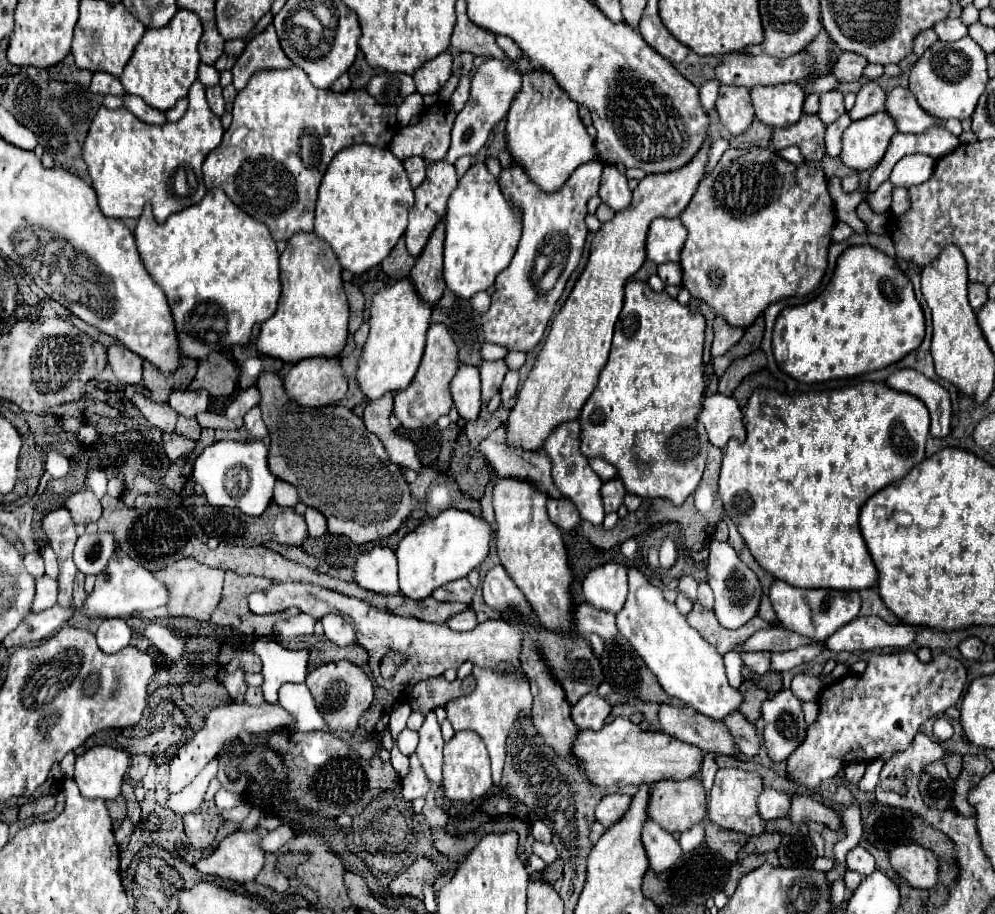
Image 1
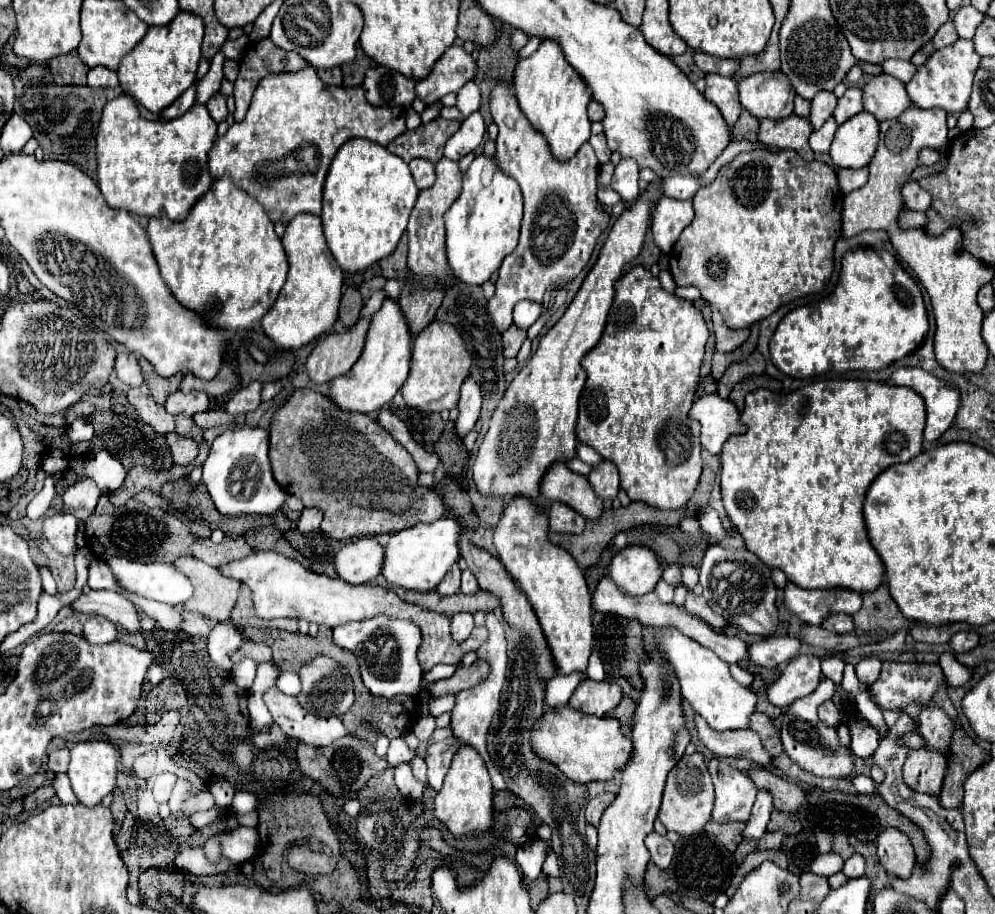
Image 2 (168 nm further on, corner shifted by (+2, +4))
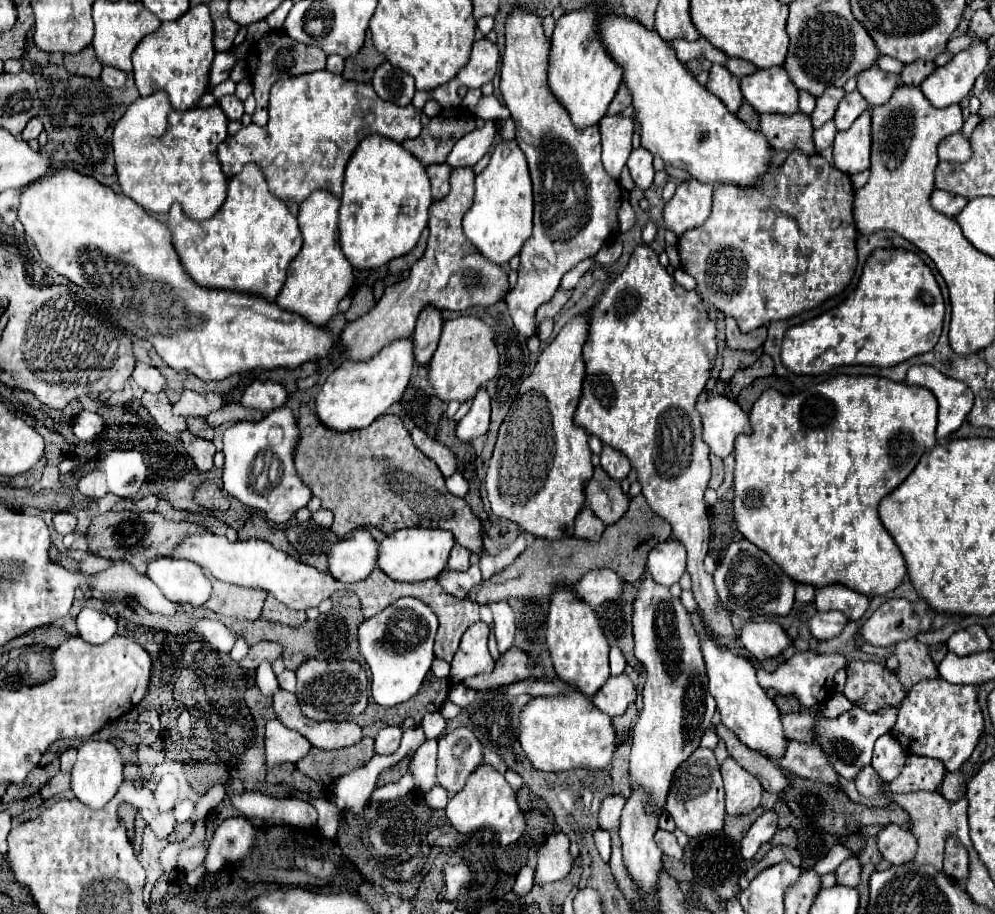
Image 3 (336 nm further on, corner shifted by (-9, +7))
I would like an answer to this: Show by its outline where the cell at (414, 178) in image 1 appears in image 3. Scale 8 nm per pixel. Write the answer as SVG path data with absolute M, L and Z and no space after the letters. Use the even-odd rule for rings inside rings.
M429 165L427 167L427 175L431 179L431 189L433 189L433 199L443 199L449 193L449 173L451 167L449 165Z

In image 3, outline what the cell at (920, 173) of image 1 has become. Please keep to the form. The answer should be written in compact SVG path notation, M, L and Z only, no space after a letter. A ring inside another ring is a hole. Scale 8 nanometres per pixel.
M953 133L951 137L945 137L939 143L939 159L941 161L967 161L971 157L973 149L969 147L969 141L961 133Z

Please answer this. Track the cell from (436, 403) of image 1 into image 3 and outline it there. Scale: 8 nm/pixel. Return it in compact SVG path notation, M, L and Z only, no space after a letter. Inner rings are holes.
M461 315L445 321L439 347L429 363L429 383L441 401L463 403L473 399L475 393L495 377L499 371L499 349L493 339L491 327L473 315Z

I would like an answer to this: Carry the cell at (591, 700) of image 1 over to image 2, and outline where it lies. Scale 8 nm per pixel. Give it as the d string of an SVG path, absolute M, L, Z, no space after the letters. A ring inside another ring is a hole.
M588 678L576 688L576 692L572 694L568 706L572 710L602 718L610 710L614 710L620 700L622 700L622 690L620 690L618 684L594 682L594 680Z

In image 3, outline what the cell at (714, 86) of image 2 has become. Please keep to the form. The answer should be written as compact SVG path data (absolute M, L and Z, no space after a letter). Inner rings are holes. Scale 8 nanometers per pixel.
M713 65L709 69L709 81L707 81L705 87L715 97L719 97L731 113L737 113L737 109L743 103L743 95L741 95L741 89L739 89L739 79L733 77L723 65Z

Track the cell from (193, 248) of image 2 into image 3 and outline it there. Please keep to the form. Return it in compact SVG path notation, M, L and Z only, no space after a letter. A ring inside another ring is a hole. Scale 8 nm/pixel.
M247 165L237 177L231 177L223 207L205 221L189 221L175 203L169 211L169 229L181 263L195 283L209 289L253 293L269 301L275 301L279 295L289 263L299 253L303 241L297 217L269 191L257 165Z

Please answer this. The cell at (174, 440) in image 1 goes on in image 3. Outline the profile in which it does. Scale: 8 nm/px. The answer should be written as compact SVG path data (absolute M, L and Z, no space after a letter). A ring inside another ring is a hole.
M189 431L181 433L181 441L185 445L185 451L191 455L191 459L195 461L197 469L201 471L211 471L213 469L213 455L215 455L215 445L207 439L195 437Z

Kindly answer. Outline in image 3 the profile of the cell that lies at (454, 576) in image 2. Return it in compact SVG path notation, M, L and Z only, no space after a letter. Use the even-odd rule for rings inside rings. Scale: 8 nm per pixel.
M455 545L451 549L451 557L449 557L449 567L455 571L467 571L469 569L469 557L471 551L465 549L463 545Z

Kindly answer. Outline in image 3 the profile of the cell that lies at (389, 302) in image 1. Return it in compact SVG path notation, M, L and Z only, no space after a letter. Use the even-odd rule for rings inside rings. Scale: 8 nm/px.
M397 339L385 345L379 355L367 361L345 361L341 363L323 383L321 393L315 397L315 415L331 431L347 433L371 425L381 417L393 403L397 403L409 383L413 369L413 343L411 339Z

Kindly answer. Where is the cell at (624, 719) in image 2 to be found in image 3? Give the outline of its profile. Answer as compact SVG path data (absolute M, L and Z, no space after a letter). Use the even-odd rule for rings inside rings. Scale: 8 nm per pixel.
M629 705L627 711L621 715L621 717L613 717L613 727L615 727L615 733L617 733L617 745L621 745L623 741L627 741L629 733L631 733L631 727L637 719L637 707L635 705Z

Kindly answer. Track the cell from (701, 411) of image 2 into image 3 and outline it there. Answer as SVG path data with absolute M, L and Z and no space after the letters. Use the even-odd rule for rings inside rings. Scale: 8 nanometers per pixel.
M723 395L699 401L697 411L703 423L703 441L711 447L711 453L721 459L733 453L737 435L751 433L749 417L745 415L745 411Z

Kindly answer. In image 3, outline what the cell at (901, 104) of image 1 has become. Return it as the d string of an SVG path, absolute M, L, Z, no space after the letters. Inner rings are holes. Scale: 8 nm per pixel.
M871 65L869 69L863 69L863 73L857 75L857 89L869 105L887 103L899 83L899 75L885 73L877 65Z

